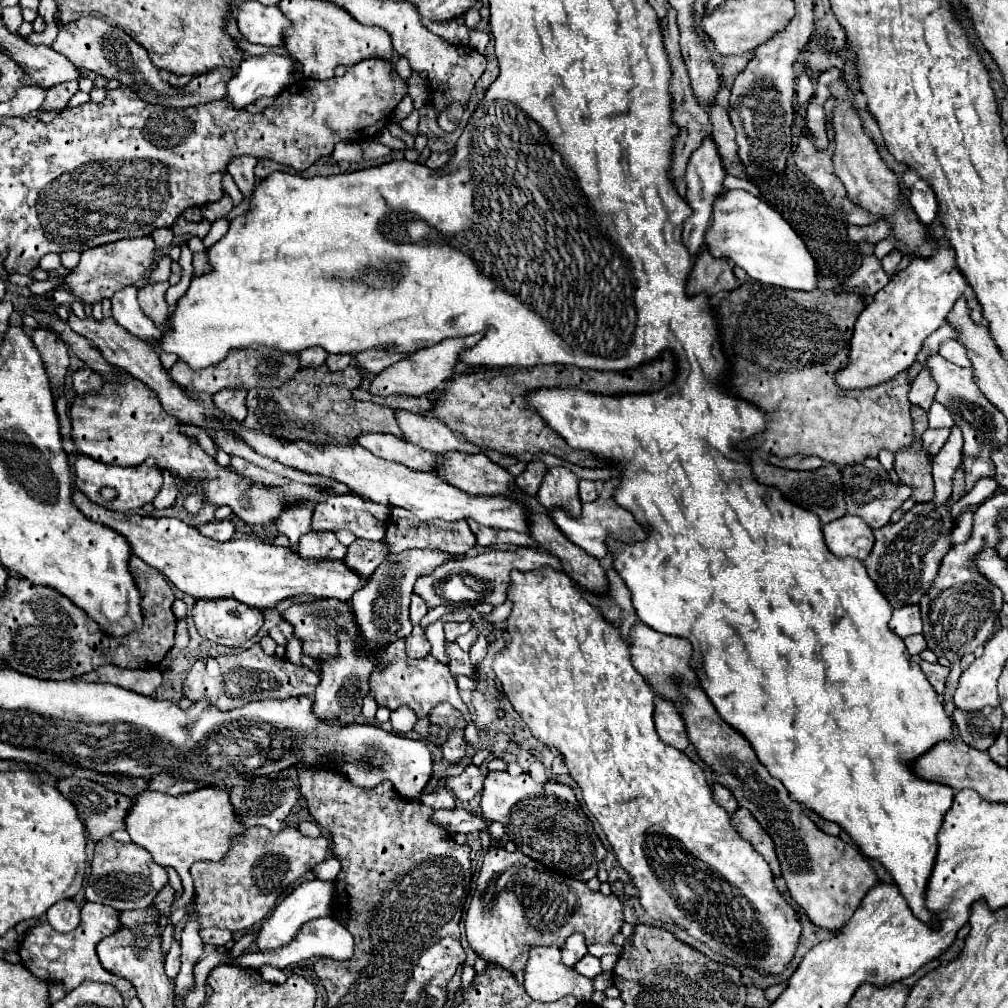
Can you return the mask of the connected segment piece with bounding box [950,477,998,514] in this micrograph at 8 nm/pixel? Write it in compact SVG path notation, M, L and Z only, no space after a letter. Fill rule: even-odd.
M994 477L980 479L974 487L962 498L952 509L951 513L955 514L964 511L966 507L981 504L982 501L990 498L998 490L998 483Z

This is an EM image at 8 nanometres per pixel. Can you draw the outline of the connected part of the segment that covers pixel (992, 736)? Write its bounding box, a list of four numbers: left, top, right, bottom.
[952,707,1004,751]

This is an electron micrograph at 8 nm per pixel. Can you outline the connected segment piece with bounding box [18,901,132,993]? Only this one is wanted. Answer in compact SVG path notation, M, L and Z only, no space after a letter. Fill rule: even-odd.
M86 901L86 905L82 907L82 921L78 925L78 929L70 931L70 933L58 933L50 927L50 923L46 919L38 919L34 927L30 927L20 943L18 955L22 957L24 967L36 975L38 979L44 981L58 981L66 987L66 991L72 991L74 987L78 987L82 981L98 981L98 983L110 983L114 985L120 993L126 993L132 989L132 983L128 983L128 979L118 979L116 975L104 971L104 967L100 965L100 959L96 955L96 945L116 933L120 929L120 913L114 907L108 905L100 905L100 903L90 903Z

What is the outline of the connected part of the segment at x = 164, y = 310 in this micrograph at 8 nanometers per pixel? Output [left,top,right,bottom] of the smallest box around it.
[138,281,170,325]

